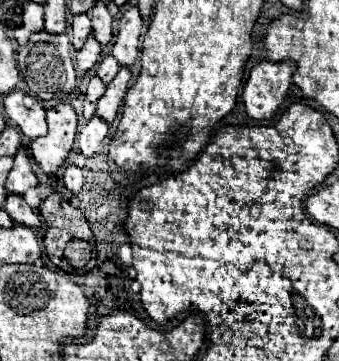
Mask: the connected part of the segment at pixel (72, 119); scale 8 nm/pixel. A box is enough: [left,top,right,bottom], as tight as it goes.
[31,102,77,174]

